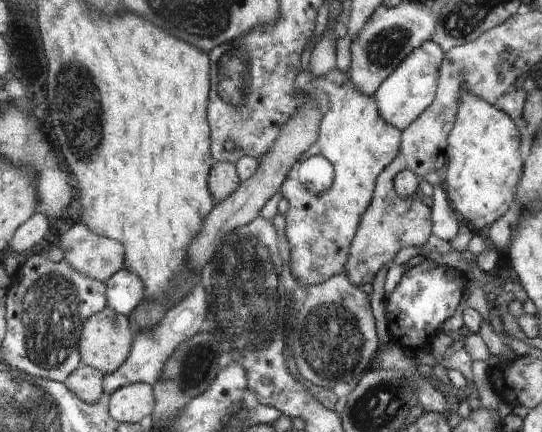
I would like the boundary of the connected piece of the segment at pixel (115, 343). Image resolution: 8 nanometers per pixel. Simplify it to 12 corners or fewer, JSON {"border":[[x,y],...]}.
{"border":[[108,307],[87,321],[83,365],[106,375],[131,358],[130,318]]}

